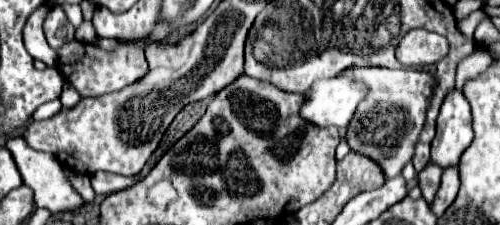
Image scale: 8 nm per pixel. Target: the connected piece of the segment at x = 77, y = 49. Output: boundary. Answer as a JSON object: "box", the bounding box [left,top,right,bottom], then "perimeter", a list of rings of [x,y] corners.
{"box":[57,40,147,98],"perimeter":[[[73,40],[67,48],[63,48],[63,52],[57,52],[57,54],[59,54],[59,64],[57,64],[59,70],[63,72],[65,80],[71,82],[79,90],[79,94],[83,98],[119,92],[121,88],[125,88],[125,86],[137,82],[139,78],[143,78],[145,72],[147,72],[147,60],[145,60],[143,50],[133,46],[131,42],[125,42],[115,52],[105,52],[99,46]]]}

